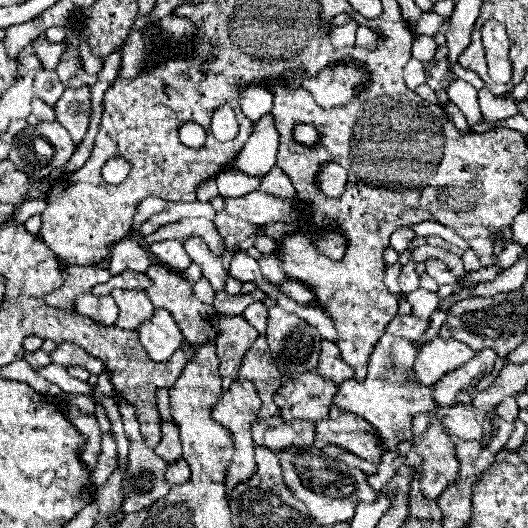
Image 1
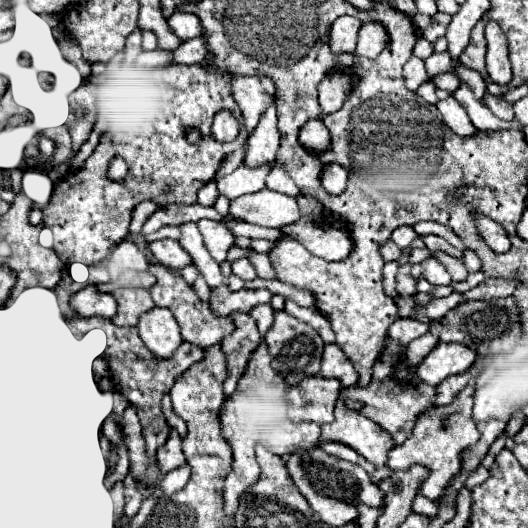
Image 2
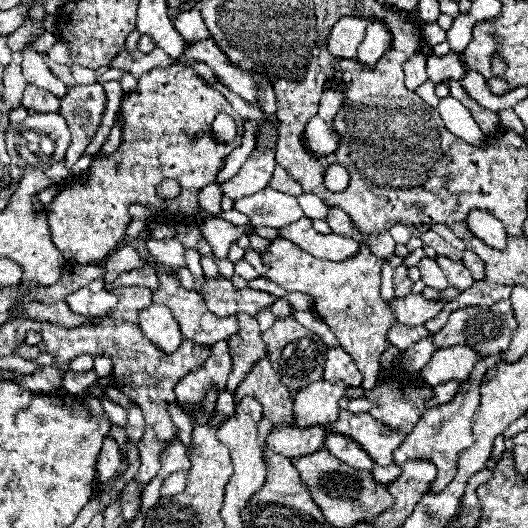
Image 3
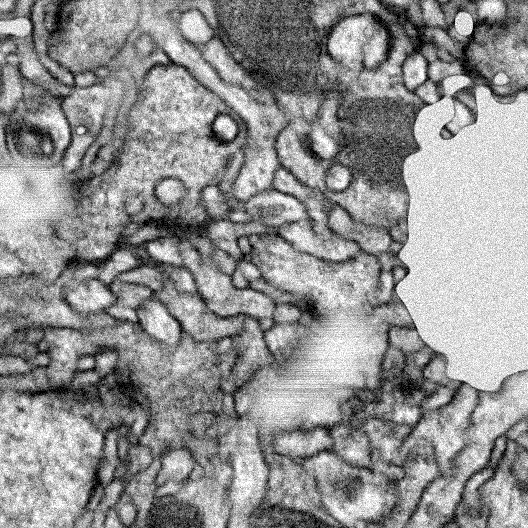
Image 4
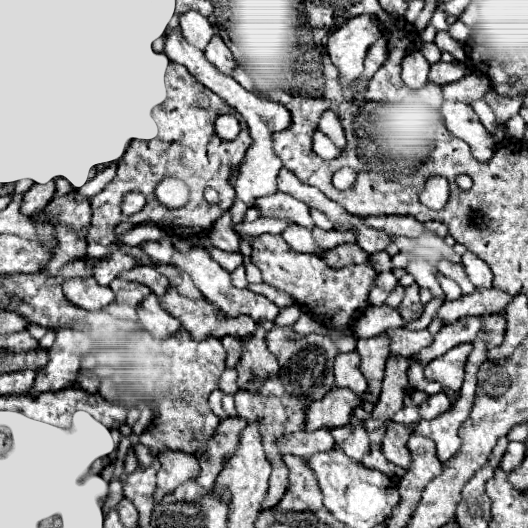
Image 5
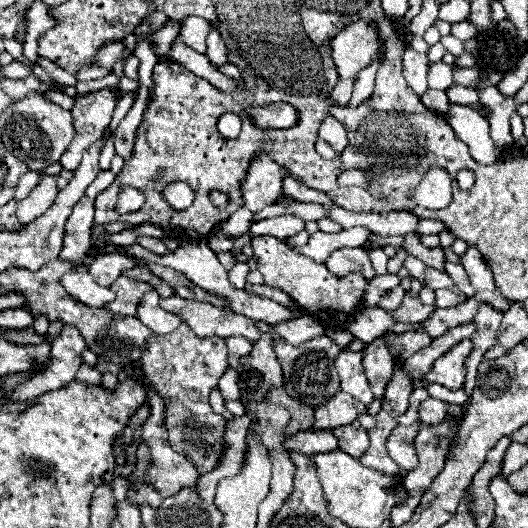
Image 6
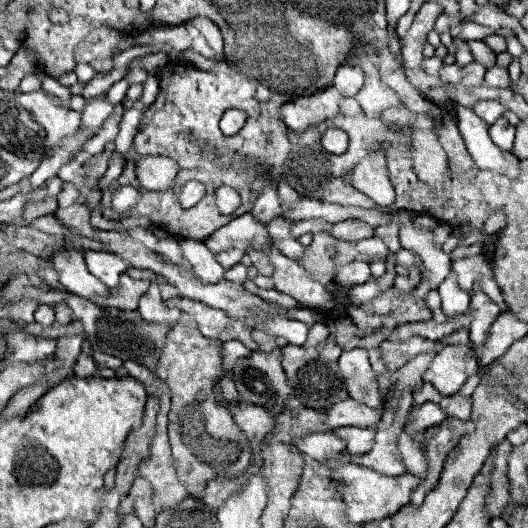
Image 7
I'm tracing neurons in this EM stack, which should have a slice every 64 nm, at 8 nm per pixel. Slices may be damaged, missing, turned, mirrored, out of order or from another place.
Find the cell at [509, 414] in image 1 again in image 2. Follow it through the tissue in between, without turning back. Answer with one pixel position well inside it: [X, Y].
[520, 420]

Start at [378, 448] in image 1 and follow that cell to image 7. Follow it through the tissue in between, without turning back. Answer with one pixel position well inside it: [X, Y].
[414, 448]

